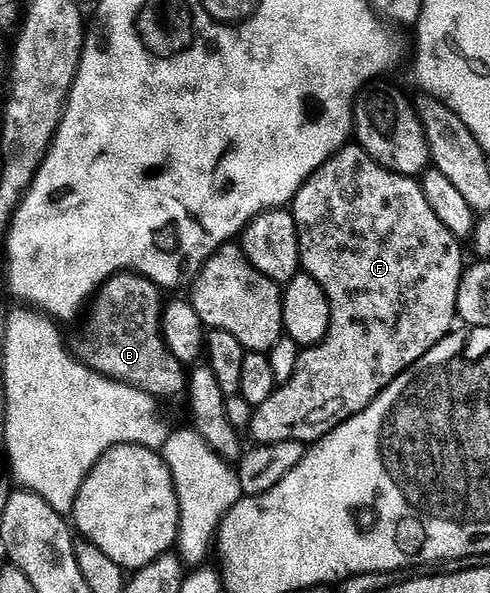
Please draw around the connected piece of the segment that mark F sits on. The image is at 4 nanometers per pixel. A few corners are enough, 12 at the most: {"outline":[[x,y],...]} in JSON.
{"outline":[[340,148],[291,201],[325,339],[253,409],[312,446],[454,331],[414,177]]}

